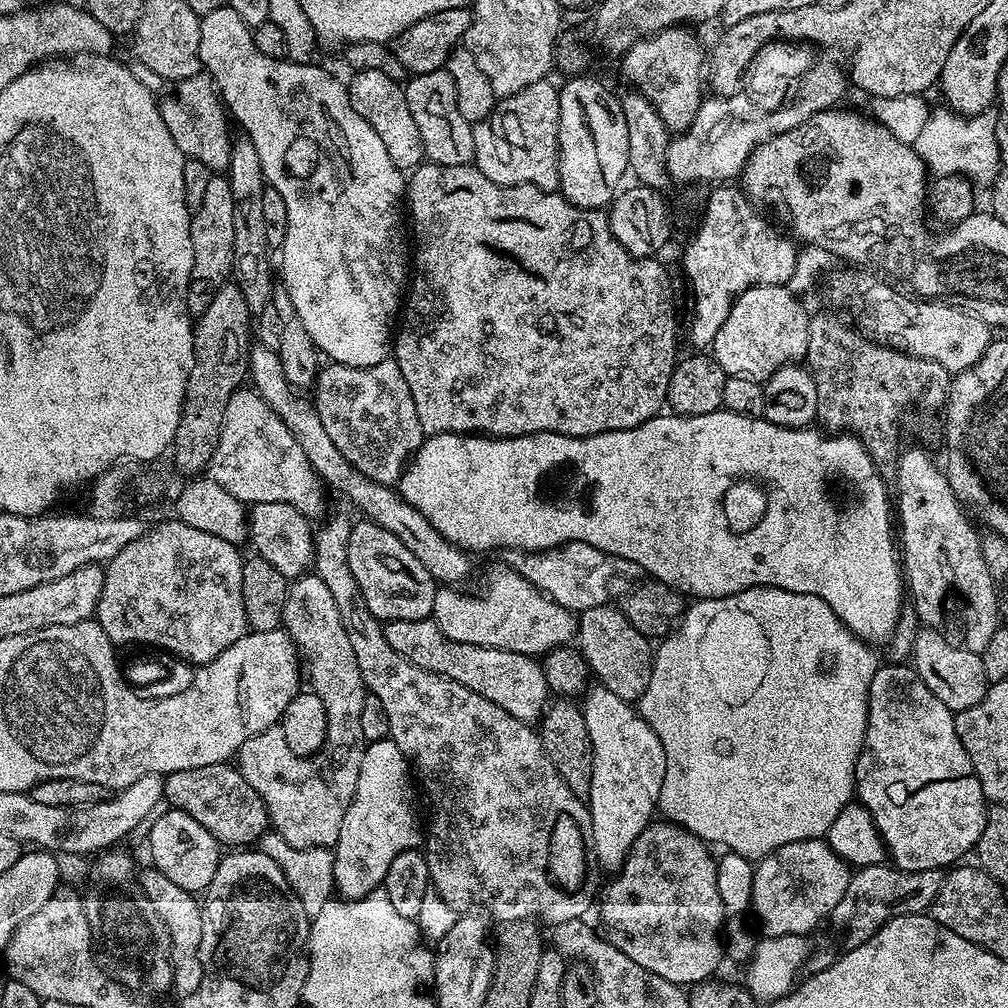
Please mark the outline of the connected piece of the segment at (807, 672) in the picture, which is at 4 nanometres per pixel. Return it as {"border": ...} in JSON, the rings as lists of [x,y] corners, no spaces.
{"border":[[[751,588],[733,596],[689,603],[678,627],[663,637],[659,644],[652,658],[650,682],[638,701],[640,715],[652,727],[654,734],[658,734],[666,754],[666,774],[662,778],[659,811],[664,811],[671,823],[693,832],[699,840],[712,846],[721,844],[745,856],[748,862],[758,862],[790,842],[827,837],[834,818],[838,818],[840,811],[854,796],[856,763],[864,749],[868,725],[868,691],[878,667],[878,659],[872,653],[875,651],[856,637],[822,598],[781,588]]]}

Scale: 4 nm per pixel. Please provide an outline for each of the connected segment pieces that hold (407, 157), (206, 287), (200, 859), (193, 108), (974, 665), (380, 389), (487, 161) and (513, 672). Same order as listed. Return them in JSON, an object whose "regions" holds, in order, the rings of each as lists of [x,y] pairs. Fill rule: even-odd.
{"regions":[[[[362,70],[347,81],[346,87],[350,106],[370,122],[374,134],[382,138],[382,146],[386,146],[386,154],[390,154],[390,162],[401,170],[415,170],[425,163],[426,157],[422,146],[422,134],[418,134],[418,125],[414,122],[414,114],[410,114],[410,106],[406,106],[406,94],[401,81],[382,74],[382,70]]],[[[213,174],[206,182],[202,206],[192,213],[190,238],[194,246],[194,266],[188,283],[188,310],[193,317],[200,316],[210,306],[214,294],[229,283],[234,254],[234,194],[227,175]]],[[[175,810],[161,811],[151,824],[148,848],[152,851],[151,863],[154,867],[162,874],[166,874],[166,878],[170,878],[174,886],[182,886],[182,890],[200,894],[208,889],[214,878],[214,870],[218,870],[222,855],[221,845],[216,843],[210,830],[206,830],[206,826],[198,826],[198,822],[190,818],[190,814]]],[[[201,74],[179,81],[176,93],[159,101],[162,122],[170,130],[178,150],[189,160],[202,162],[209,170],[227,169],[232,153],[233,133],[228,133],[230,117],[211,76]]],[[[924,626],[917,631],[916,644],[912,647],[910,657],[916,673],[922,678],[922,682],[926,682],[934,698],[938,698],[938,702],[946,705],[953,714],[970,710],[970,706],[978,706],[978,702],[986,698],[990,683],[986,678],[986,666],[982,666],[980,653],[971,652],[959,643],[956,644],[944,640],[940,630]]],[[[395,358],[378,362],[374,366],[346,366],[328,362],[320,369],[314,385],[314,407],[318,418],[322,418],[322,426],[326,426],[326,434],[330,434],[330,442],[338,446],[346,462],[379,484],[396,486],[400,483],[400,475],[406,465],[415,457],[426,439],[422,430],[422,422],[418,422],[418,410],[414,410],[414,398],[410,395],[410,386],[406,386],[406,378],[402,378],[402,370],[398,370]]],[[[545,78],[543,80],[539,80],[538,82],[533,82],[531,86],[526,86],[526,90],[518,90],[518,94],[510,94],[509,96],[505,96],[503,98],[497,99],[496,108],[492,111],[491,114],[488,115],[486,119],[482,122],[478,122],[477,124],[472,125],[472,133],[474,134],[474,154],[476,155],[476,159],[474,161],[474,166],[479,170],[482,174],[486,174],[486,178],[490,178],[490,182],[498,182],[502,186],[514,186],[515,184],[529,184],[530,186],[538,186],[542,190],[546,190],[547,192],[555,192],[560,187],[560,147],[558,146],[558,130],[560,129],[560,90],[559,87],[554,83],[551,84],[551,79]]],[[[431,618],[387,621],[384,634],[386,642],[390,642],[390,646],[414,666],[458,682],[474,690],[474,694],[482,694],[482,698],[490,698],[494,706],[502,706],[506,714],[524,724],[539,721],[550,703],[544,666],[537,657],[507,652],[501,648],[488,648],[484,644],[454,642],[446,638],[442,630],[438,630],[436,621]]]]}

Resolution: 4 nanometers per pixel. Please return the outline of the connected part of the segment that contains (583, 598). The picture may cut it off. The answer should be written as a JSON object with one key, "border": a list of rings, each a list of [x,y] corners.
{"border":[[[571,540],[568,544],[559,544],[545,552],[523,553],[512,550],[507,556],[507,563],[515,568],[522,578],[526,578],[526,582],[533,584],[545,596],[558,602],[558,606],[573,614],[609,603],[613,599],[611,596],[619,597],[625,586],[635,585],[642,576],[640,565],[632,560],[612,556],[581,540]]]}

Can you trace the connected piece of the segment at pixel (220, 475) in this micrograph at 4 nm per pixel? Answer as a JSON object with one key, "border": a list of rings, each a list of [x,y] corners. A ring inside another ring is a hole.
{"border":[[[248,386],[237,388],[234,394],[230,394],[230,402],[226,402],[226,415],[222,417],[222,430],[212,455],[210,479],[218,482],[222,490],[238,498],[245,506],[262,502],[286,502],[309,518],[315,518],[324,508],[325,485],[306,458],[302,446],[294,442],[294,434],[286,430],[282,418],[278,418],[278,414],[266,406],[264,399]]]}

